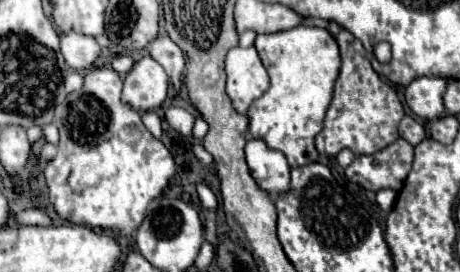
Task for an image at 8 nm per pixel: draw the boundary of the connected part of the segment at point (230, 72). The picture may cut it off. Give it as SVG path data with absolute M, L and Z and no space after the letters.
M254 46L232 48L226 56L226 92L240 114L246 114L250 104L260 98L268 86L270 78Z

